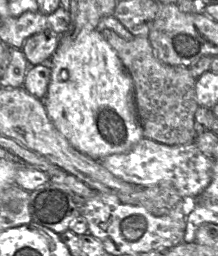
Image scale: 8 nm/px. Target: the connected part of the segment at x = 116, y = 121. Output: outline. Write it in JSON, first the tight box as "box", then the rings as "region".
{"box":[43,30,143,160],"region":[[[100,30],[81,32],[75,38],[62,34],[50,58],[50,67],[51,77],[43,98],[44,106],[55,127],[76,150],[101,160],[112,154],[127,152],[143,138],[135,110],[132,79]]]}

